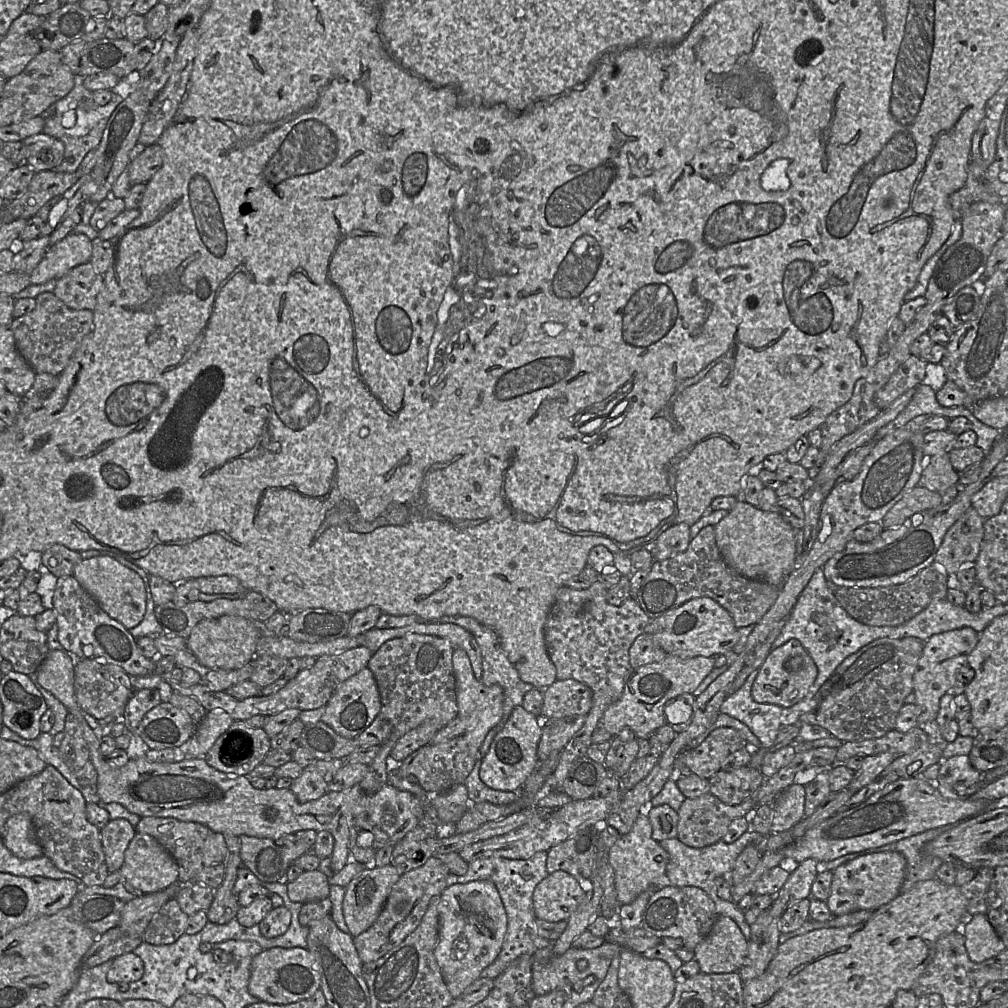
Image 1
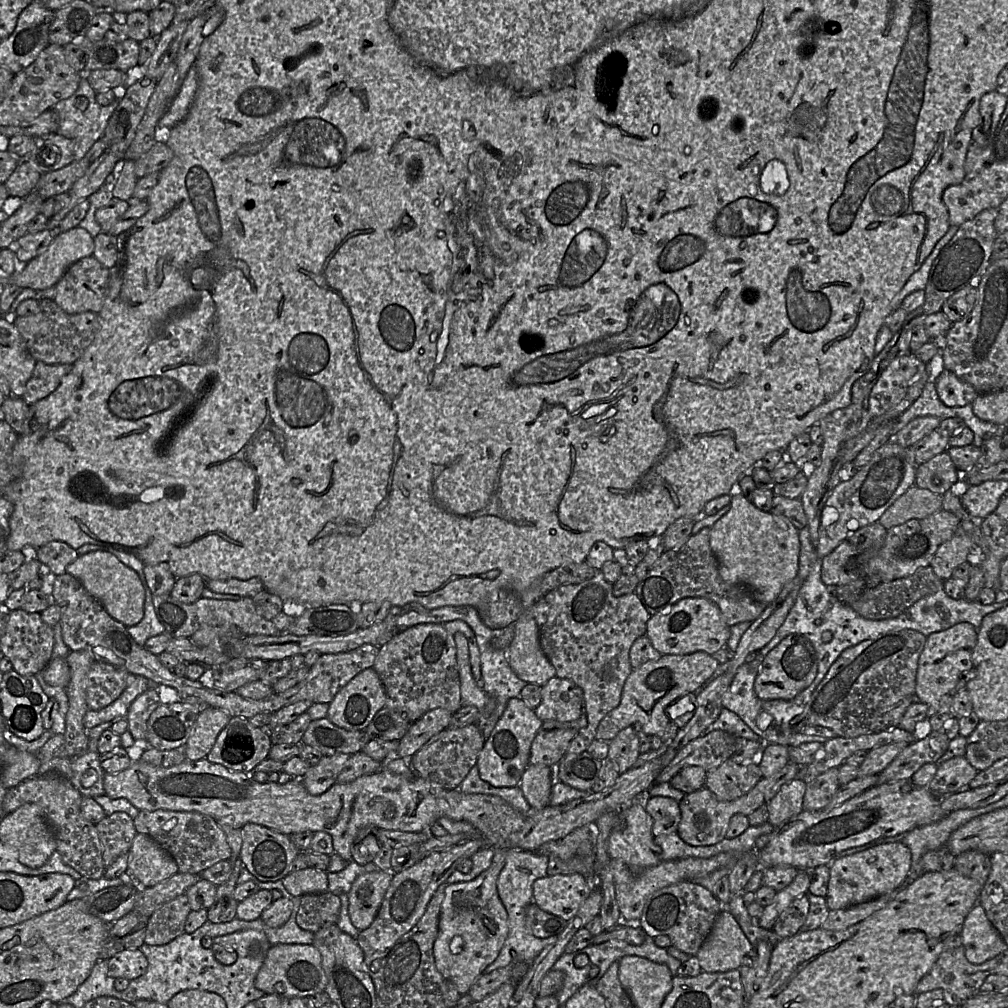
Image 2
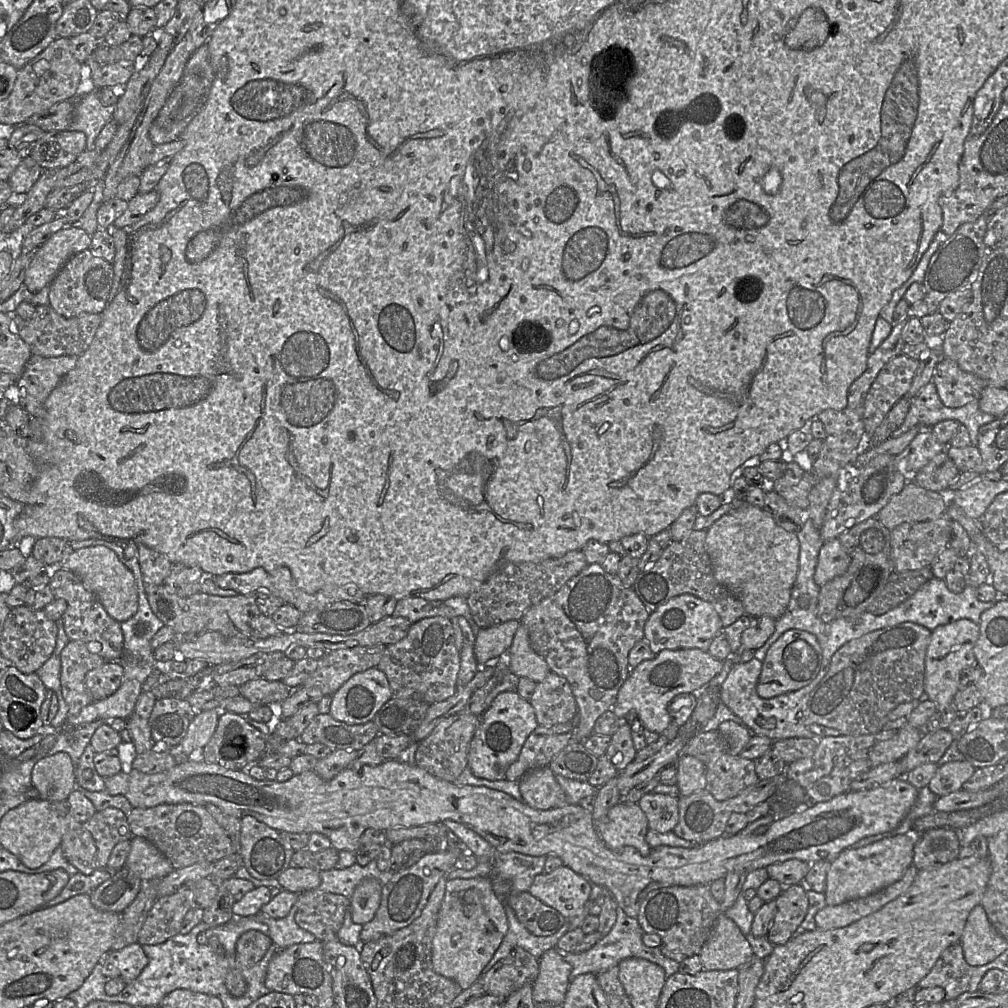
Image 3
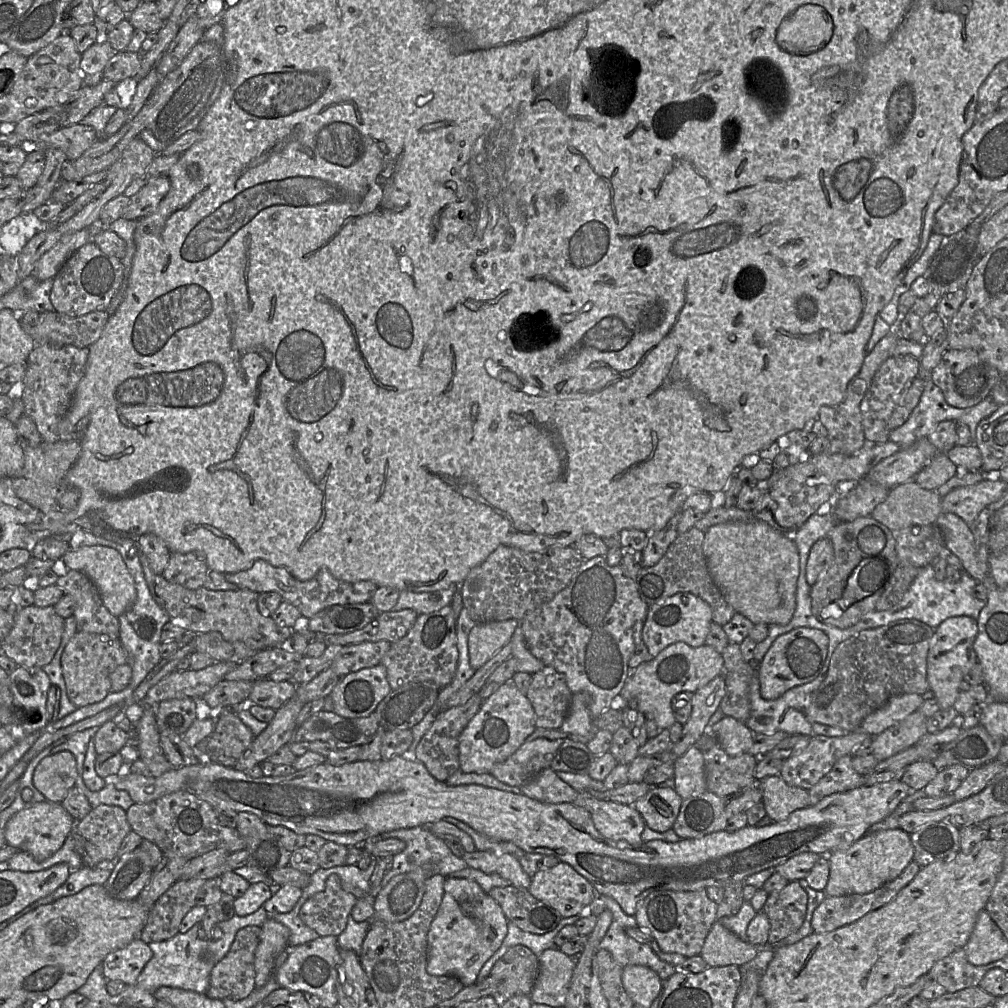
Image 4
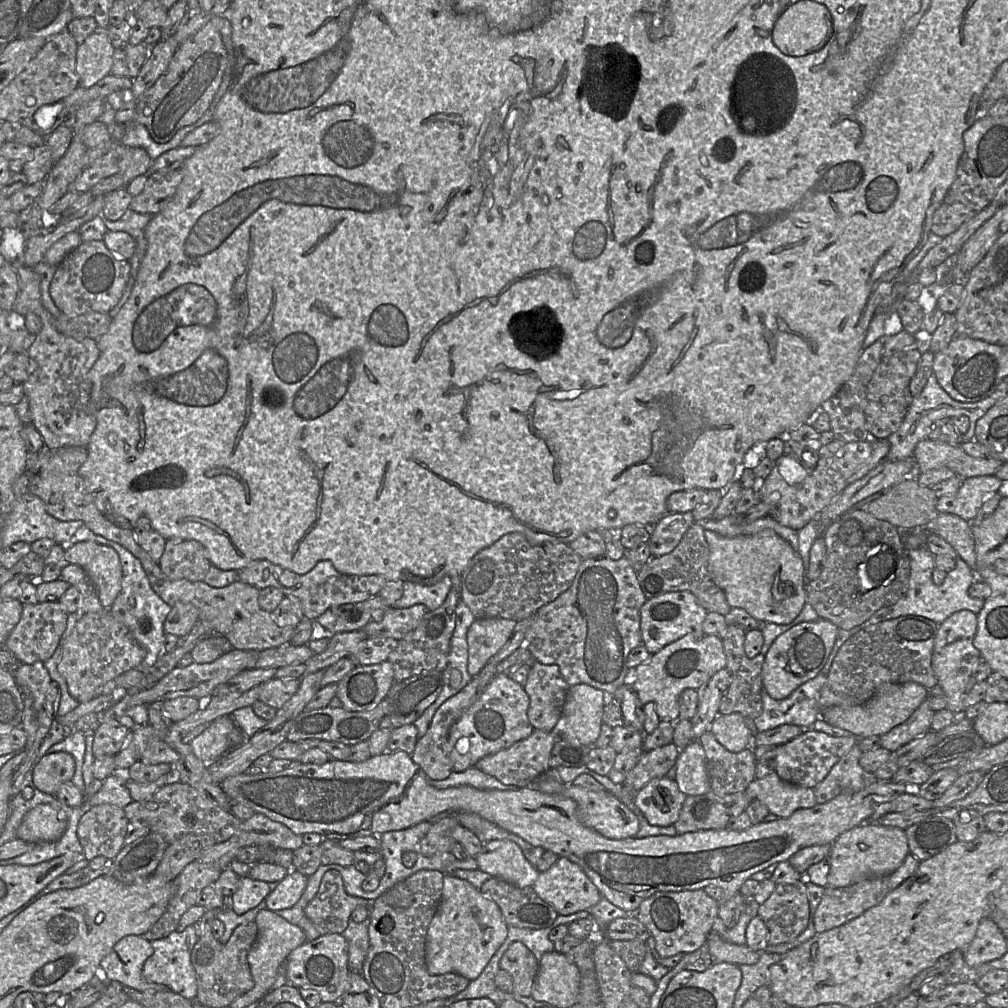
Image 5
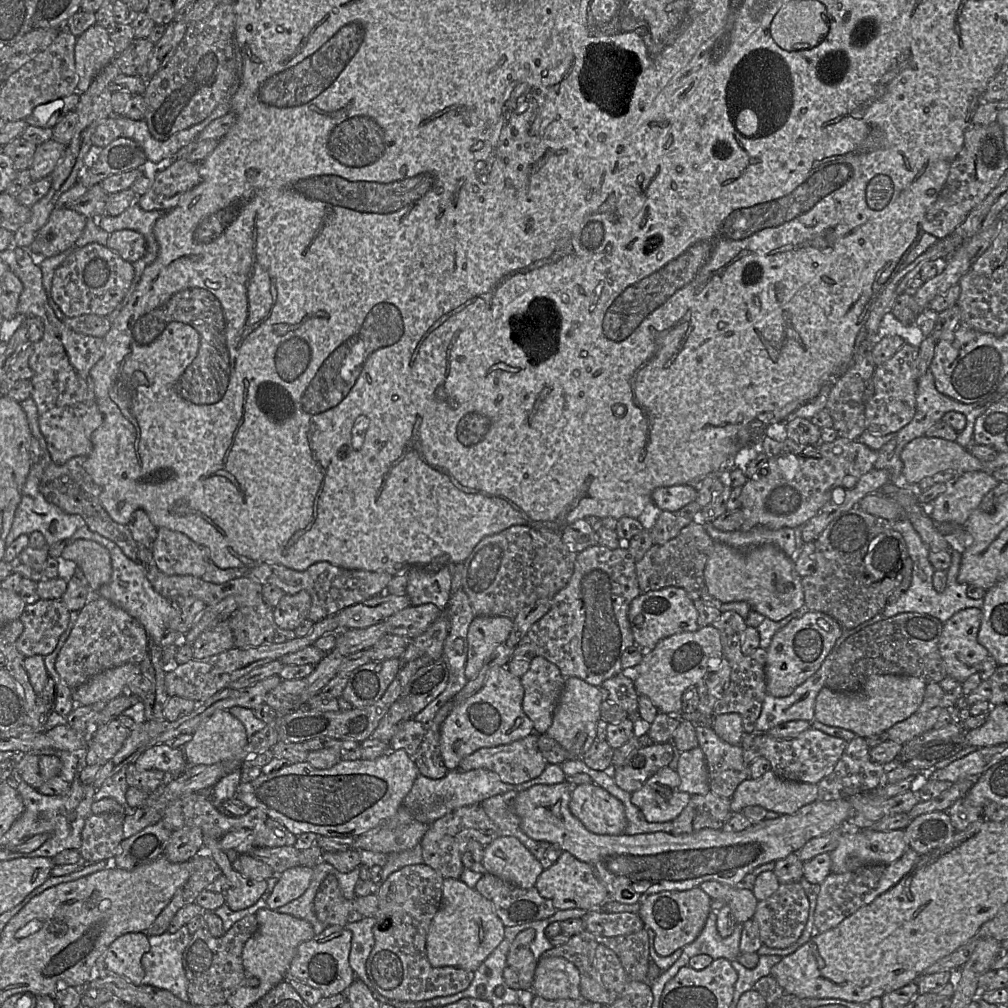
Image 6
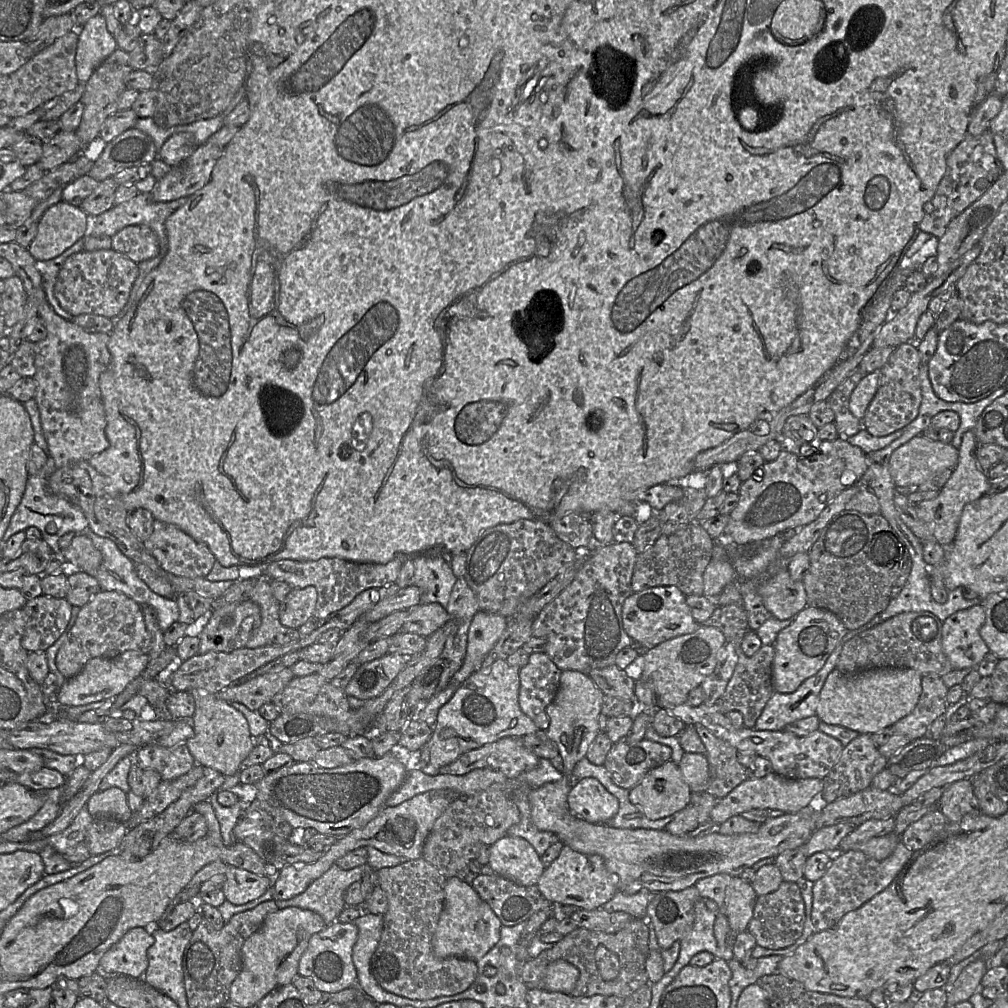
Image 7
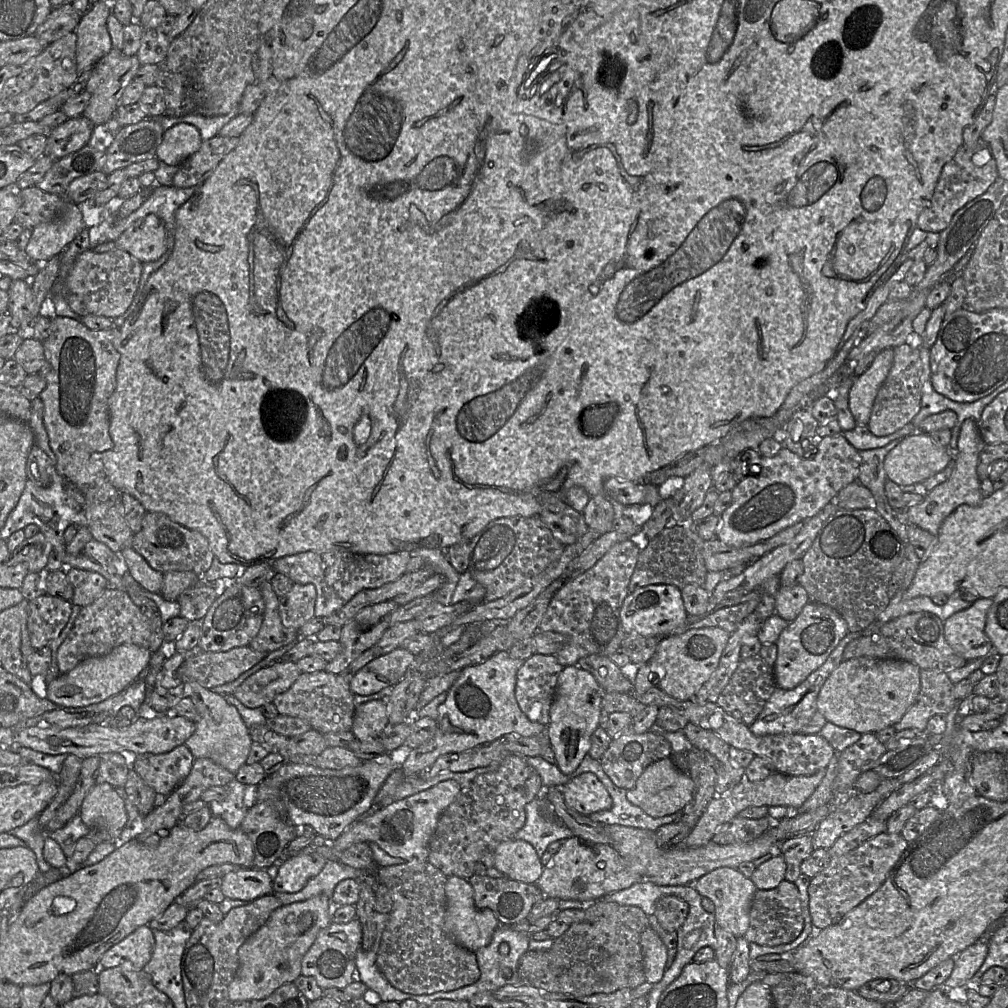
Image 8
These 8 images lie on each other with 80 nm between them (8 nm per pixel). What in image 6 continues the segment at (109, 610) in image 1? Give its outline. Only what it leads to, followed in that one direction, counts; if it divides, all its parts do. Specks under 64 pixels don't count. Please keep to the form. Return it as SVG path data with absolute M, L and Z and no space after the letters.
M78 539L69 543L61 554L66 564L76 565L87 579L92 596L108 583L112 574L109 551L93 540Z

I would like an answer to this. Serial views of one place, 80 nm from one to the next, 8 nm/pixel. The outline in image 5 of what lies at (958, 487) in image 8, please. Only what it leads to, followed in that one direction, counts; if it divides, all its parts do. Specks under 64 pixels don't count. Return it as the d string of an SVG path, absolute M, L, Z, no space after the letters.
M995 475L965 478L955 494L937 500L937 511L957 515L972 523L984 500L998 492L1002 485L1003 482Z

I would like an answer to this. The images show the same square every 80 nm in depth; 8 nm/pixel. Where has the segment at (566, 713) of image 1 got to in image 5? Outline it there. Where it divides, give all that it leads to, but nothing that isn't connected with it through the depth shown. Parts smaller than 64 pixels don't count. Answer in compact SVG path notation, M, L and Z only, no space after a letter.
M534 662L524 685L529 697L527 715L534 729L553 730L562 715L569 688L557 665Z

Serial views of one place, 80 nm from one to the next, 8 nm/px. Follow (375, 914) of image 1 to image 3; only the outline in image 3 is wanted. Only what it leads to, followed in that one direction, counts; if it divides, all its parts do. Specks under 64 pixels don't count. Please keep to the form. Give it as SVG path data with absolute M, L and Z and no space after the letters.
M366 878L355 888L350 912L354 923L364 925L371 921L381 902L383 885L376 878Z

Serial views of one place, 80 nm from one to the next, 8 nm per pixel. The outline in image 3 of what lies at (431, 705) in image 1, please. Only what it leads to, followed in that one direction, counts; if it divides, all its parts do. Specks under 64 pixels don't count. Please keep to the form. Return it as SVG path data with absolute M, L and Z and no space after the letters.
M435 616L411 624L406 637L386 646L377 668L386 675L394 698L423 700L431 705L451 697L457 690L460 669L451 620Z

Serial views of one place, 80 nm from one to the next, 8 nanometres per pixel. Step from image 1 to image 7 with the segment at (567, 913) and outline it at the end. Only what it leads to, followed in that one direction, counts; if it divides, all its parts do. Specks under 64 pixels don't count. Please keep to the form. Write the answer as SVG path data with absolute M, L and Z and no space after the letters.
M566 845L563 846L559 856L544 869L536 886L545 899L551 902L553 906L573 905L582 910L601 908L618 892L616 876L609 873L601 856L581 854Z

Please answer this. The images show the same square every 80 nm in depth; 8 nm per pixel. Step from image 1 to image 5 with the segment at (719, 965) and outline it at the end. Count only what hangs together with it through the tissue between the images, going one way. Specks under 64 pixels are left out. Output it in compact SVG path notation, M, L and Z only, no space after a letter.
M712 930L707 936L706 943L713 963L726 962L736 965L753 965L760 958L760 952L751 950L746 945L727 942Z

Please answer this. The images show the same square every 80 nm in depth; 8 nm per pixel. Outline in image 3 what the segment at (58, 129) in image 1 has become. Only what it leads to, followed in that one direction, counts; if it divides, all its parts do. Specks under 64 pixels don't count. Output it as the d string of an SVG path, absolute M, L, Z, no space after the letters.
M99 90L76 95L71 124L67 130L81 131L86 135L86 149L93 149L94 142L103 127L113 119L116 104L104 106L99 99Z

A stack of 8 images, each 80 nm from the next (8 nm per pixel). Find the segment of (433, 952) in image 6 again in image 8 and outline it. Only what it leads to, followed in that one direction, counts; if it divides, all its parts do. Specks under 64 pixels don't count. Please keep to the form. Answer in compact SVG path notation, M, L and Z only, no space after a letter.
M457 876L448 877L445 884L445 894L447 899L444 920L445 933L456 943L473 952L487 946L500 923L490 909L476 907L473 888L468 880Z

